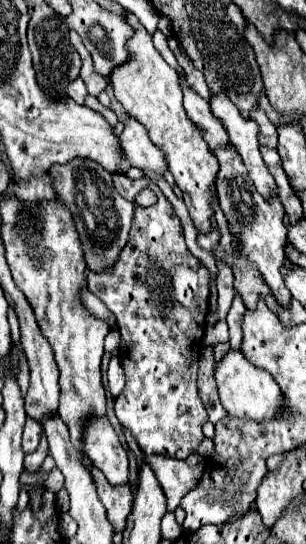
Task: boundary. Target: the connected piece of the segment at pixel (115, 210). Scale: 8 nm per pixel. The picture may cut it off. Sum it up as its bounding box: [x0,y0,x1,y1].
[48,161,134,271]

